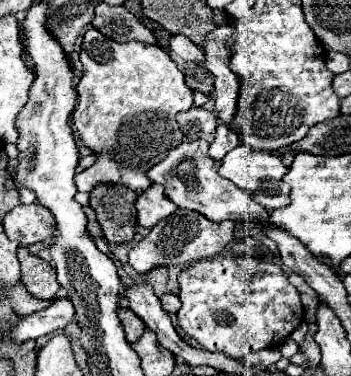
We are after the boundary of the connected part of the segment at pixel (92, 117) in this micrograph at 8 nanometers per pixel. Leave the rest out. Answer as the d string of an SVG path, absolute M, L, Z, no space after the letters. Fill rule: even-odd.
M90 28L84 34L80 62L84 66L84 76L76 86L78 104L72 112L72 124L80 140L98 156L98 162L76 174L78 192L90 192L100 182L124 184L134 192L144 192L150 186L150 180L146 178L148 166L164 160L168 150L176 148L184 140L184 134L176 122L176 114L192 108L192 90L184 84L184 74L176 68L164 48L142 42L116 44L114 40L102 36L96 28ZM86 68L92 68L92 72L86 74Z

